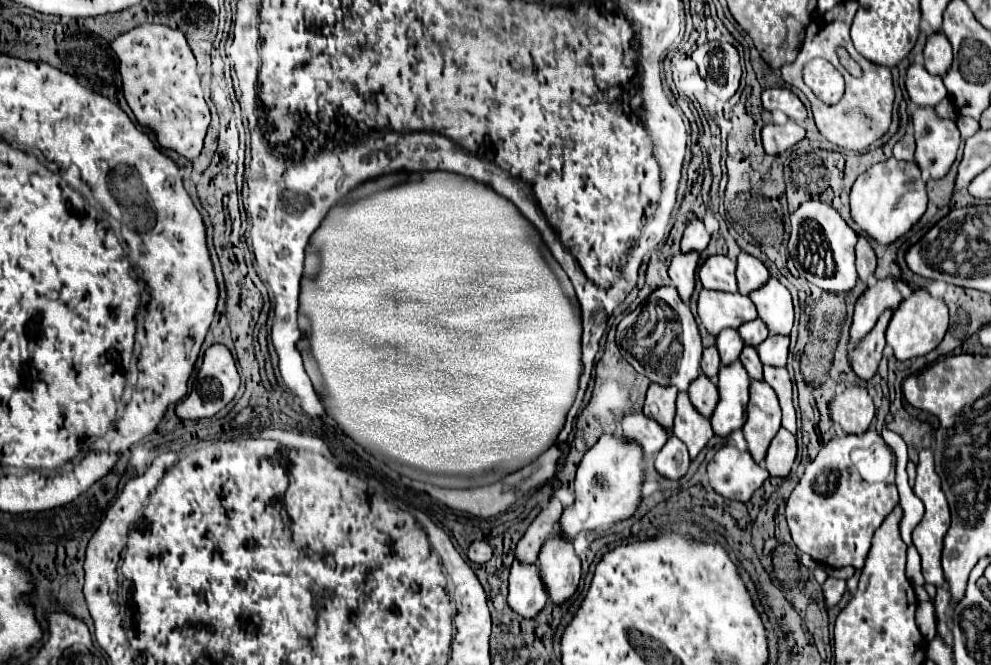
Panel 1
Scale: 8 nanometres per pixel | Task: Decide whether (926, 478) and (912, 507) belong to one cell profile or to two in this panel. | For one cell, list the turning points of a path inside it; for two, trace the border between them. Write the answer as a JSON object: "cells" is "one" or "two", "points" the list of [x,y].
{"cells":"two","points":[[913,488],[915,495],[921,499],[924,505],[923,518],[912,532],[913,545]]}

